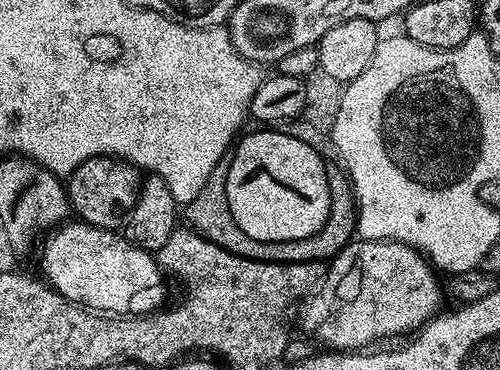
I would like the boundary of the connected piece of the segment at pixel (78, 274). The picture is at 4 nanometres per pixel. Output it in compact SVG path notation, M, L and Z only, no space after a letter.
M69 221L58 226L48 236L50 239L46 241L45 252L41 255L44 282L64 299L94 313L124 316L128 312L125 310L144 291L160 285L163 272L150 252L130 243L124 234L117 234L116 230L82 221Z

